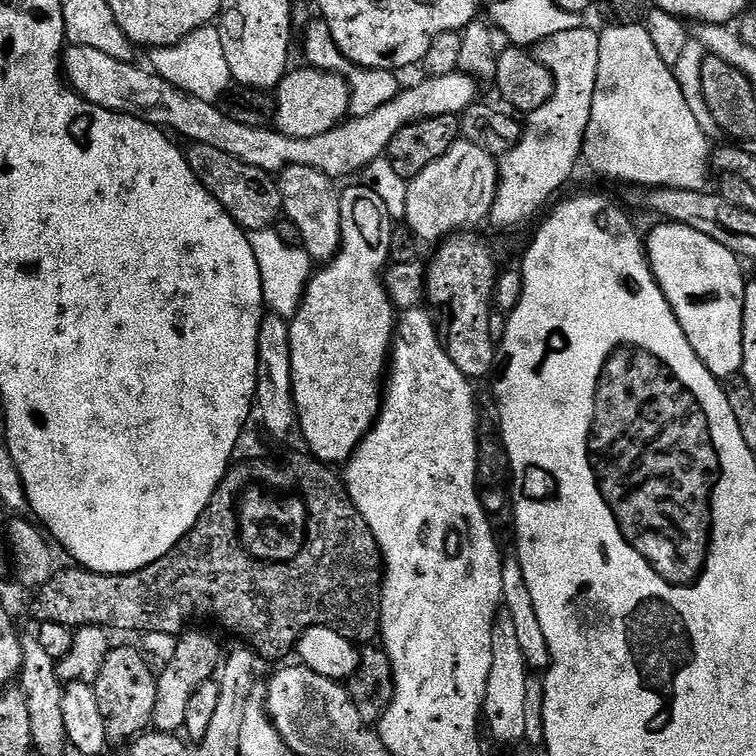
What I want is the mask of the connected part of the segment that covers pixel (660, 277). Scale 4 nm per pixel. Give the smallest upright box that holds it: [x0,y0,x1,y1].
[646,222,746,382]

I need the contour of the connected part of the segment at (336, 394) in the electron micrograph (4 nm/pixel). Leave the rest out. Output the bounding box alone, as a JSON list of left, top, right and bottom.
[288,186,398,466]

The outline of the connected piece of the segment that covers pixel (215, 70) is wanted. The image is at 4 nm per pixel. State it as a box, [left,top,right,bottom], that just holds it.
[150,26,233,102]

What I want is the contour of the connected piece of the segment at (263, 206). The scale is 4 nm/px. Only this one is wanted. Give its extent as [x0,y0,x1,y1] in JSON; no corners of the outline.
[186,144,281,232]

